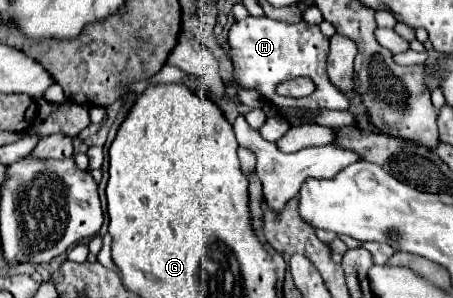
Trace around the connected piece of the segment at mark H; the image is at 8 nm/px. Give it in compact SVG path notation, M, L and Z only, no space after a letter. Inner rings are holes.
M247 16L243 20L235 20L229 30L229 48L233 60L235 82L243 88L259 90L265 100L275 106L295 106L295 108L329 108L329 110L347 110L349 98L341 94L337 86L329 84L327 76L327 54L329 54L329 38L319 30L319 26L307 24L305 20L297 24L279 22L267 16ZM309 76L315 82L315 92L307 98L289 98L279 96L277 84L283 80Z

